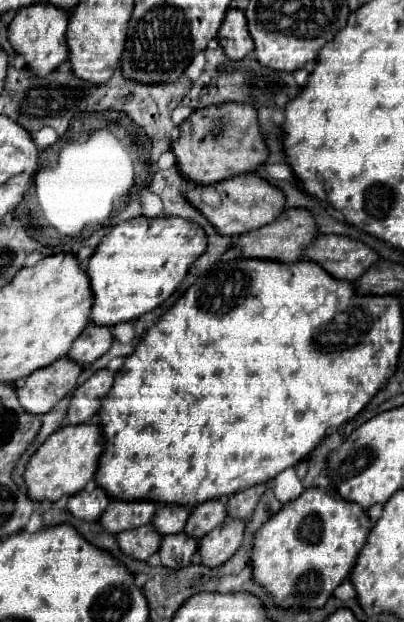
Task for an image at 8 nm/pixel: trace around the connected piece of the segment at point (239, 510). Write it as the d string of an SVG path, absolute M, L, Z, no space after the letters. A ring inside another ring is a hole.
M254 485L252 489L244 489L240 493L234 493L228 497L228 515L238 517L238 519L250 519L262 493L266 491L266 485Z

